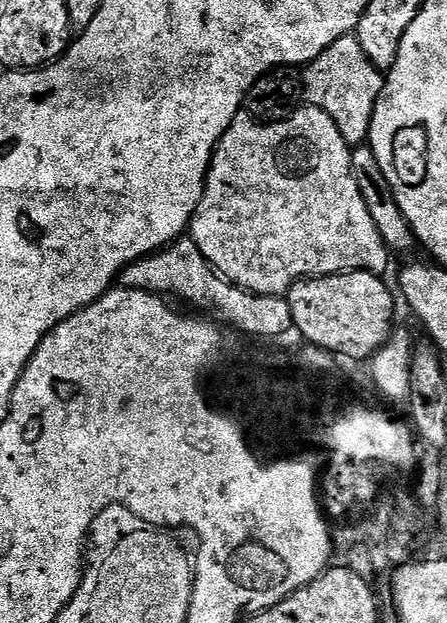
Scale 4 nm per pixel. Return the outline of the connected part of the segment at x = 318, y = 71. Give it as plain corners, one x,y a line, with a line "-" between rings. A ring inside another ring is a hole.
356,35
343,37
331,43
321,55
303,69
305,101
312,108
322,109
339,127
345,142
350,147
366,144
372,127
377,101
385,86
382,70
376,69
367,59
363,47
359,47

